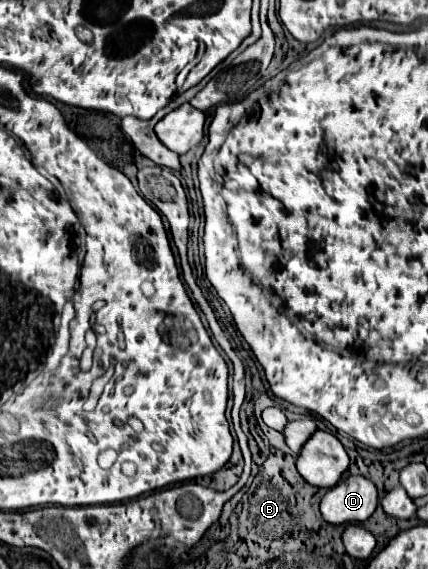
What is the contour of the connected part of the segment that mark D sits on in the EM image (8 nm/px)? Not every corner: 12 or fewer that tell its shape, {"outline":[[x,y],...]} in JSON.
{"outline":[[349,476],[321,498],[331,524],[365,522],[377,486]]}

